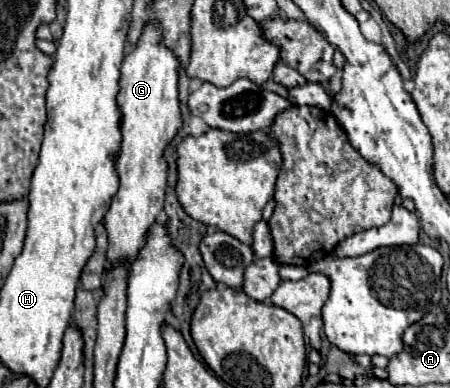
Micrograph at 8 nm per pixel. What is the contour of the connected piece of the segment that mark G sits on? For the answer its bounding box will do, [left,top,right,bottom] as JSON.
[106,21,182,261]

